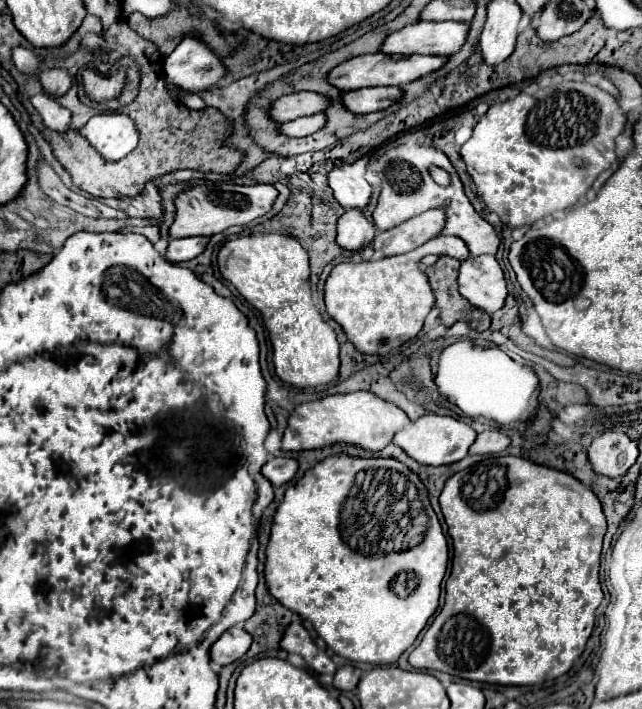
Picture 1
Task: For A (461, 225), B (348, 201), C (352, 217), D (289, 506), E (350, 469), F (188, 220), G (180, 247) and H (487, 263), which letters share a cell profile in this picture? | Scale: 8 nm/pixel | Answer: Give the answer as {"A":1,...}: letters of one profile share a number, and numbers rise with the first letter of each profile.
{"A":1,"B":2,"C":3,"D":4,"E":4,"F":5,"G":6,"H":7}

